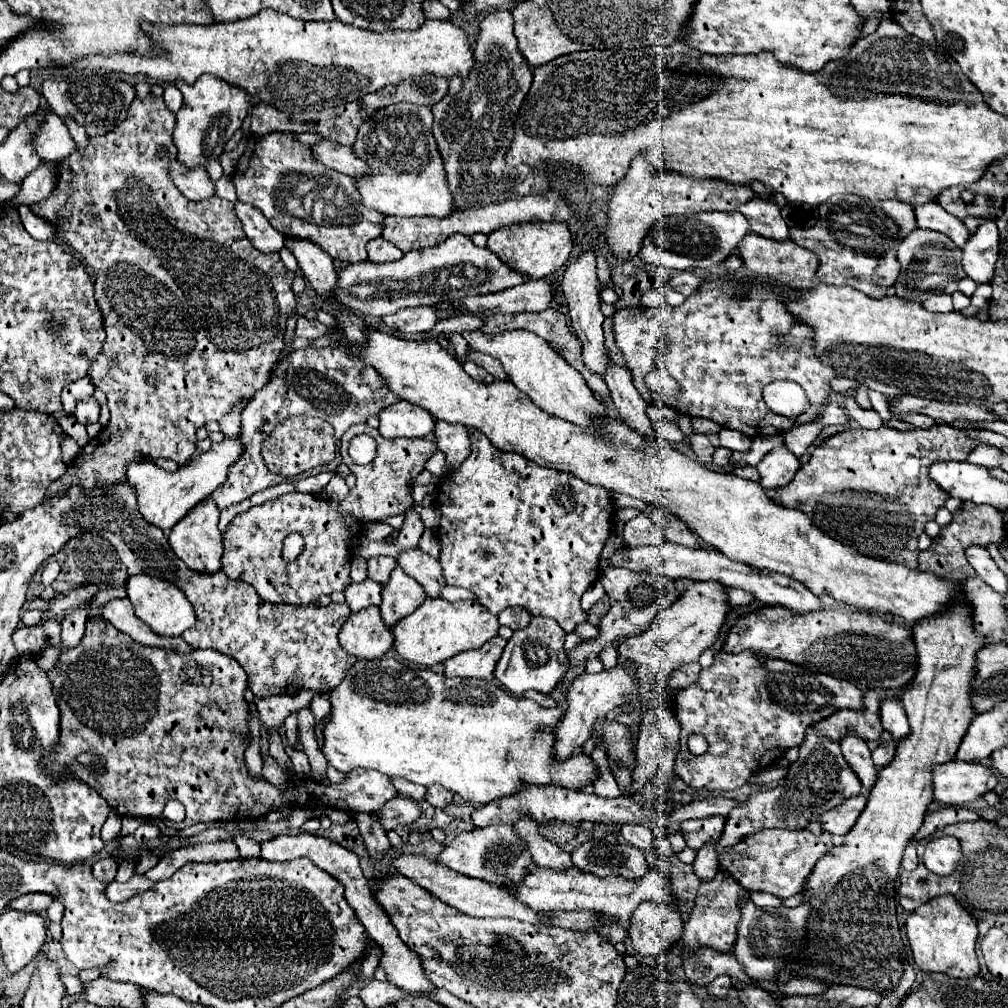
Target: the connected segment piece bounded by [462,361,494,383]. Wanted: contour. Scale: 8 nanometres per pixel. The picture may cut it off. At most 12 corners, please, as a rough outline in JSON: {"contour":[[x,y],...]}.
{"contour":[[472,361],[462,363],[472,379],[492,383],[494,377]]}

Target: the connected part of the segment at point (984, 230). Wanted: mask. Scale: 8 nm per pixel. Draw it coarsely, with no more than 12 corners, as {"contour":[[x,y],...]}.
{"contour":[[984,221],[962,247],[962,269],[990,283],[998,259],[998,227]]}

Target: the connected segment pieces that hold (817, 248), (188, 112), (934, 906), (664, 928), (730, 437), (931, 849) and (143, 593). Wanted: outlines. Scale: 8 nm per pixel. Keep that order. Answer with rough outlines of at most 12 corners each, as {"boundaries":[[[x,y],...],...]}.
{"boundaries":[[[830,197],[790,241],[816,277],[884,297],[912,205]],[[212,75],[176,81],[172,135],[186,169],[204,167],[248,115],[250,97]],[[954,897],[910,913],[914,963],[976,977],[976,919]],[[644,901],[630,939],[644,957],[678,941],[684,921],[676,905]],[[728,428],[719,432],[720,446],[746,452],[752,439]],[[954,837],[932,839],[924,865],[950,875],[962,857]],[[146,573],[126,583],[136,615],[178,637],[196,615],[184,591]]]}

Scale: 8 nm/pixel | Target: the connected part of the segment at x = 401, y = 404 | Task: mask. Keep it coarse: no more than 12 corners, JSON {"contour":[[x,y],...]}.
{"contour":[[404,399],[384,409],[378,433],[388,439],[426,437],[436,423]]}

